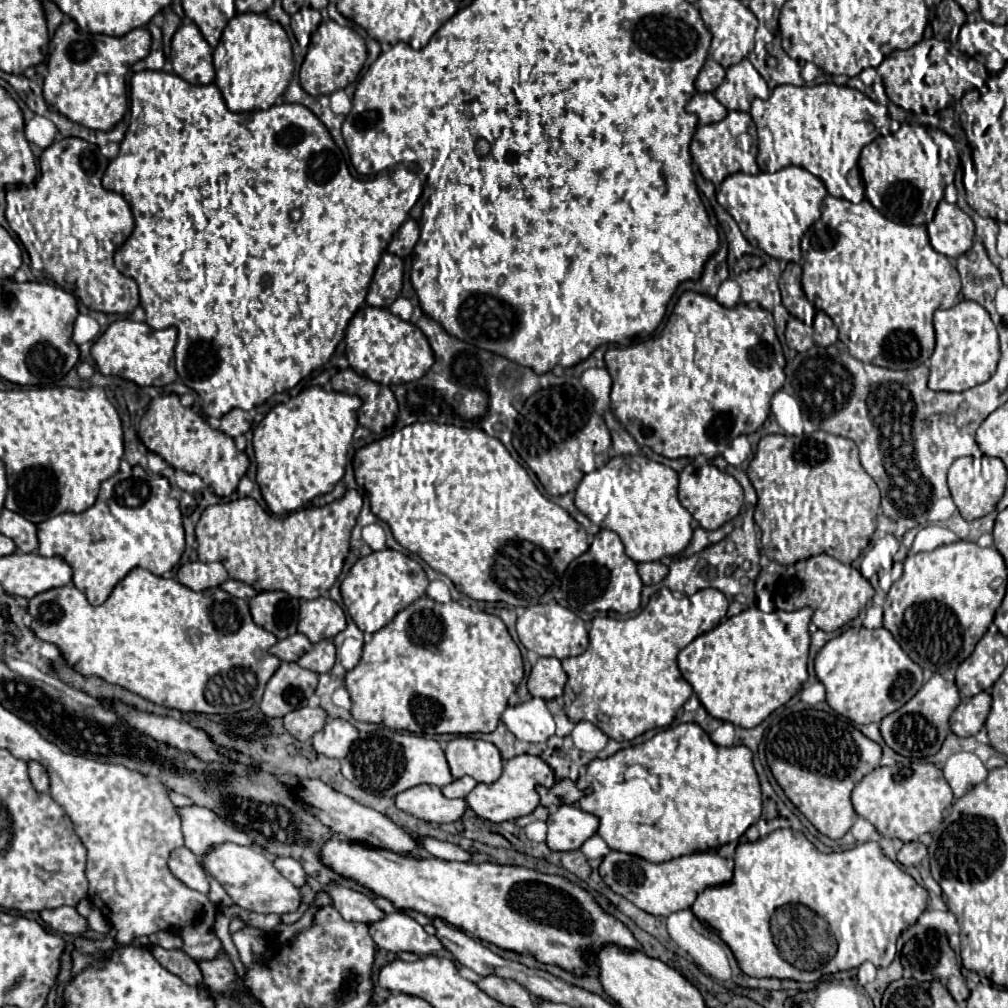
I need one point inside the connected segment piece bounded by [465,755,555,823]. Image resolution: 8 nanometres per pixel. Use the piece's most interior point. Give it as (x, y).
(513, 795)

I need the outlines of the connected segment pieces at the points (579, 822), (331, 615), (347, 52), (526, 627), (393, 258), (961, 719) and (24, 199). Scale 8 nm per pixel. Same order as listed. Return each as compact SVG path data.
M561 805L547 819L547 845L553 851L575 851L599 827L599 819L573 805Z
M333 599L301 601L299 607L299 633L307 635L311 643L333 639L345 629L345 613Z
M333 19L323 21L317 31L311 35L309 51L305 55L305 61L301 65L299 81L301 87L309 95L331 95L333 91L345 89L349 83L353 83L367 59L367 49L365 49L365 39L351 27L341 27Z
M551 601L547 605L527 607L525 613L517 619L517 635L519 635L519 641L529 651L535 651L539 657L567 659L573 655L581 655L587 649L585 623L573 611L561 607L555 601Z
M383 253L367 293L367 305L389 307L399 297L401 283L403 283L403 261L397 255Z
M981 691L979 695L965 697L951 715L951 731L959 737L977 735L977 731L983 727L987 719L989 709L991 709L989 691Z
M65 137L47 147L39 159L41 175L35 183L17 186L6 191L5 217L9 227L17 233L19 241L30 257L30 267L39 279L51 279L65 291L77 295L83 305L91 311L101 313L133 313L139 305L137 283L125 277L113 265L113 253L133 231L133 215L123 199L115 191L107 191L101 185L101 177L107 169L107 159L101 155L99 147L87 143L79 137Z

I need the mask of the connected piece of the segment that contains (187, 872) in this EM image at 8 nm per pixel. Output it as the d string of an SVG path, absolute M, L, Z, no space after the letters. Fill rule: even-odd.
M179 847L171 853L169 869L187 887L209 893L209 875L207 871L203 871L203 863L199 861L199 857L193 851L187 851L187 847Z

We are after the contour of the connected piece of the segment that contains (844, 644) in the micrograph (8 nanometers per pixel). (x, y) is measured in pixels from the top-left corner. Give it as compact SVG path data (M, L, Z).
M845 629L815 657L817 679L825 685L827 703L839 715L855 723L879 723L885 715L903 707L923 685L923 671L895 643L887 629Z

